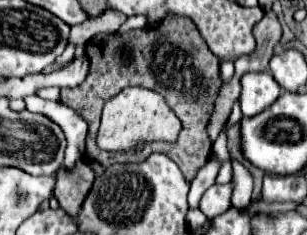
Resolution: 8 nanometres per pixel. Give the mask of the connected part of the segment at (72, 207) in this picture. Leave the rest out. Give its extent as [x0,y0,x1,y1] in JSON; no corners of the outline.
[53,160,93,218]

